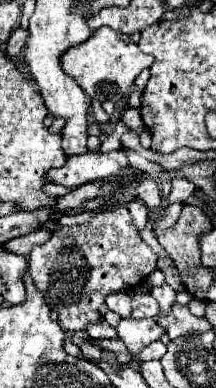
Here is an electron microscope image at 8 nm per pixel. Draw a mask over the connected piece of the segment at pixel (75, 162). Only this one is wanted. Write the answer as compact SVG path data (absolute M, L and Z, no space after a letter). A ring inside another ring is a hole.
M122 148L108 152L108 154L88 152L80 156L70 156L66 160L66 166L62 168L48 170L46 180L54 184L62 184L66 188L78 188L86 182L110 178L112 174L116 174L118 170L126 166L128 166L128 156Z

